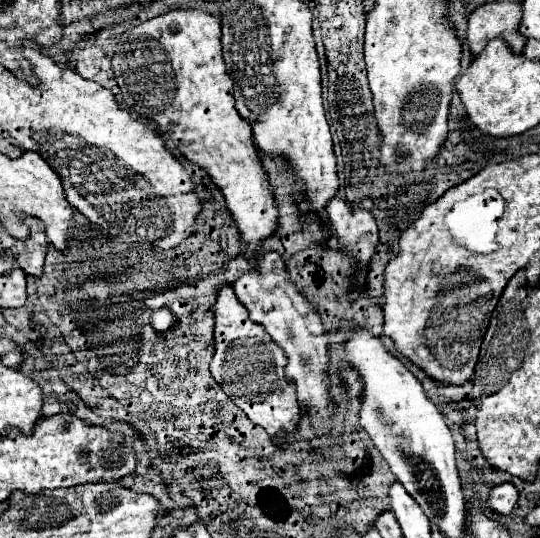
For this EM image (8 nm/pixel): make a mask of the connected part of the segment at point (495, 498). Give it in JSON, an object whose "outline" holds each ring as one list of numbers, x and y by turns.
{"outline":[[500,484,496,488,492,488,490,498,488,498,488,508,496,514,510,514,514,504,518,500,518,490,512,484]]}

